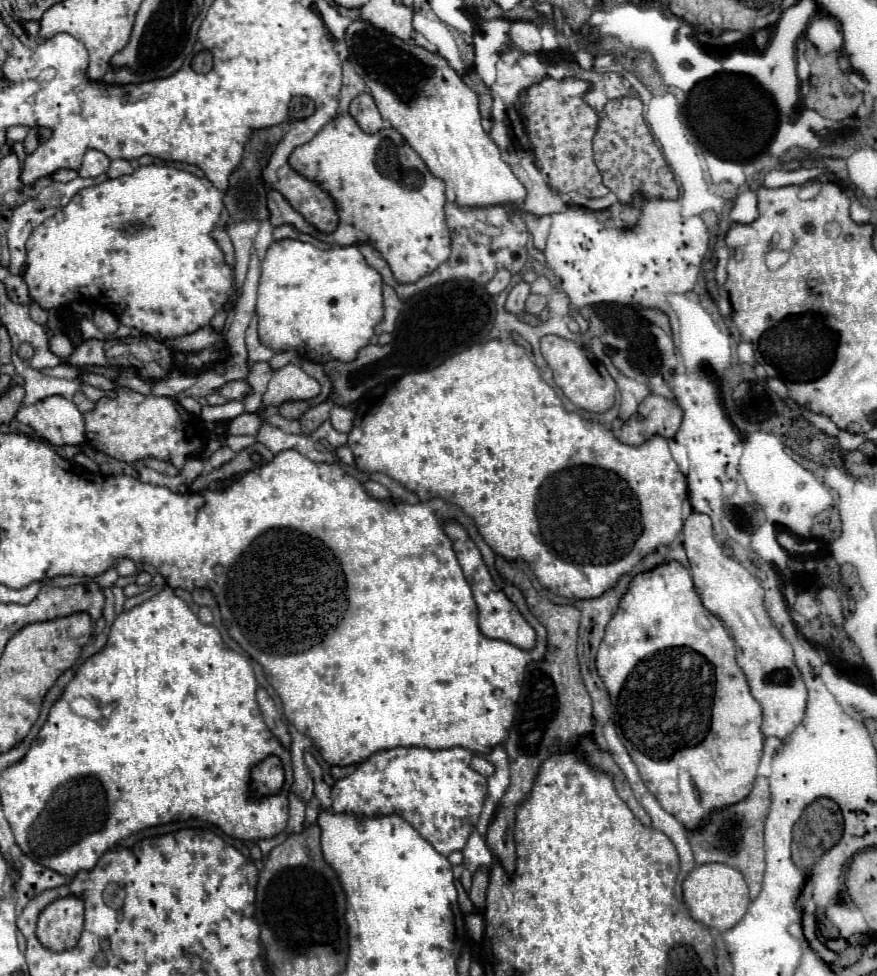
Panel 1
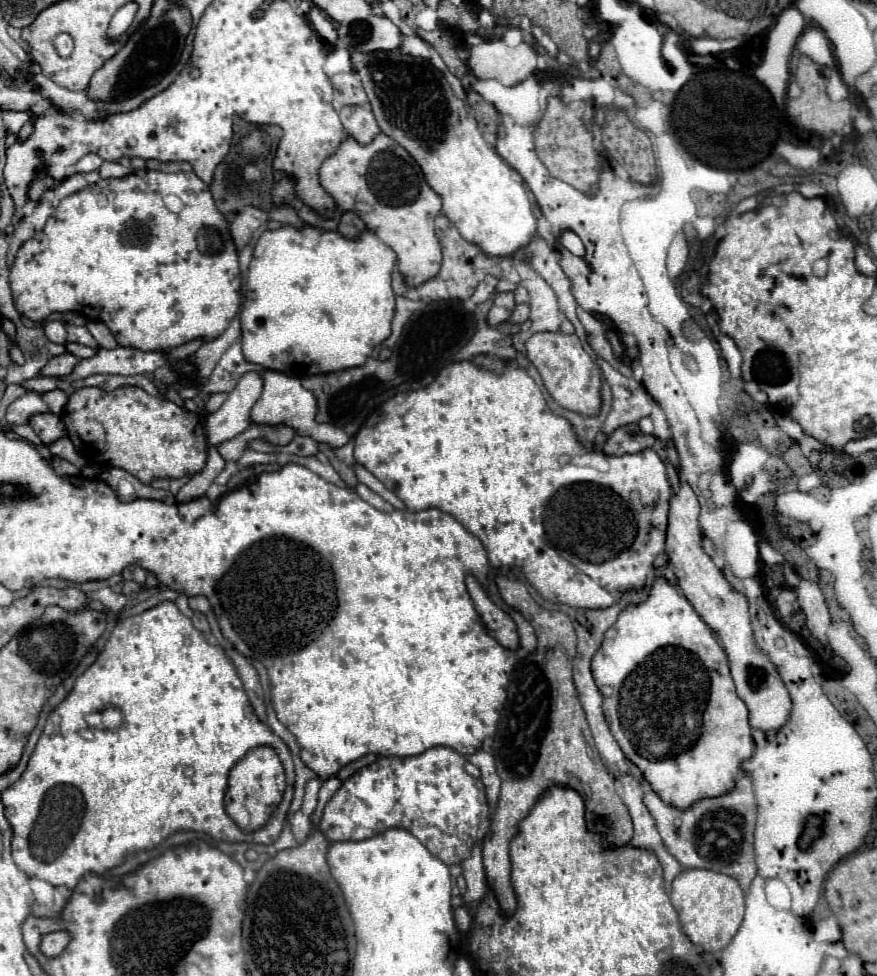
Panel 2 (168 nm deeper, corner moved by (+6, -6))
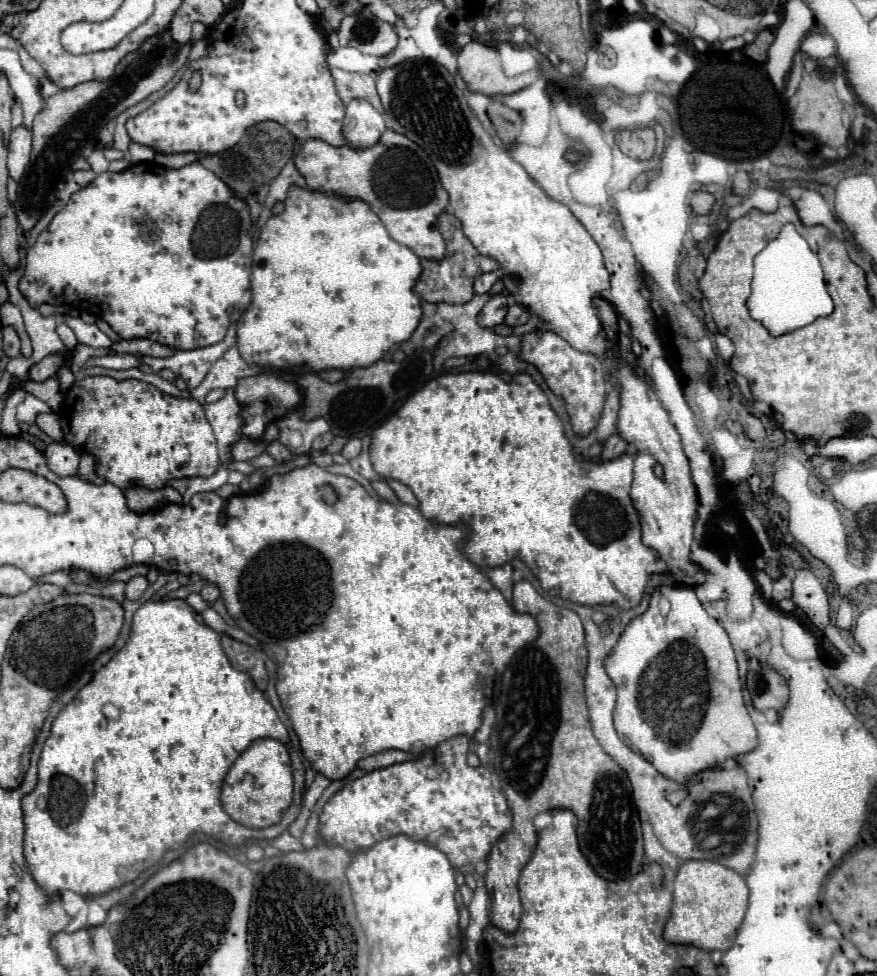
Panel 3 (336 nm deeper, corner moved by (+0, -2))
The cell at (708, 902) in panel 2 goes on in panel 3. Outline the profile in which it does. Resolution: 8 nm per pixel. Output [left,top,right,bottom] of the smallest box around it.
[664,861,748,951]

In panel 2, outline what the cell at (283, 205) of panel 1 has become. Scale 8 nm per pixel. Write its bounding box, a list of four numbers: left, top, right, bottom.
[272,133,442,287]

